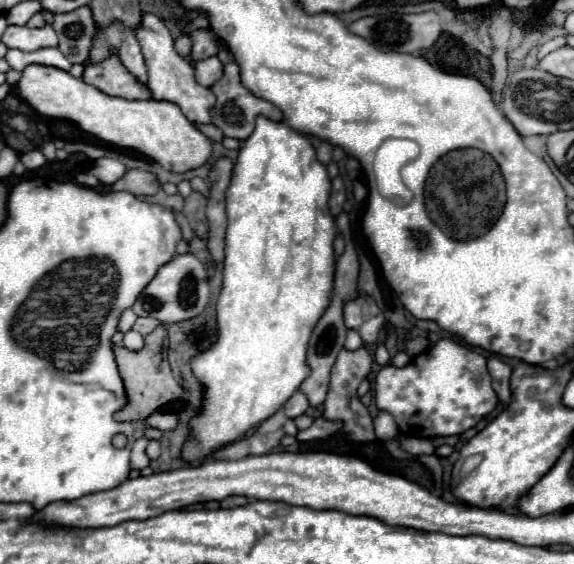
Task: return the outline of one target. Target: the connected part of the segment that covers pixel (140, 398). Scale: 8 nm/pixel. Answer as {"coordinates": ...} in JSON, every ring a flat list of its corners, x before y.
{"coordinates":[[160,324,152,334,146,336,144,348,138,352,128,352,126,348,114,348,116,354,116,362,118,362,118,370,120,376,124,380,126,386,126,396,128,396,128,404,116,412,116,420,120,422,142,422,146,420,150,414,158,412,164,404,178,400,184,394,184,388,180,388,180,384,172,378,162,378,162,344,164,344,164,336,166,336,166,328]]}

